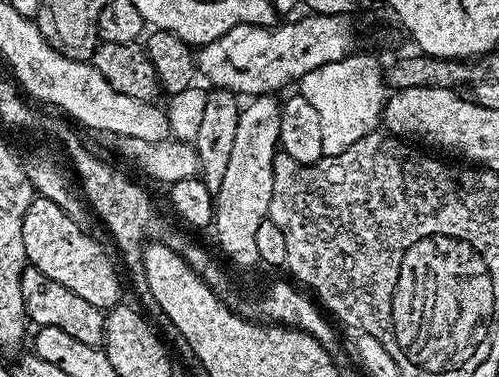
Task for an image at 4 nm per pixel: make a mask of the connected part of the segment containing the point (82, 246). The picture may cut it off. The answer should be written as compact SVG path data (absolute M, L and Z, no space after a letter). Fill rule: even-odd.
M42 198L32 199L21 222L21 242L25 242L28 265L41 270L45 278L61 282L61 286L85 298L85 302L93 302L93 306L110 310L124 299L119 272L107 257L106 250L79 223L76 217L61 210L61 206Z

